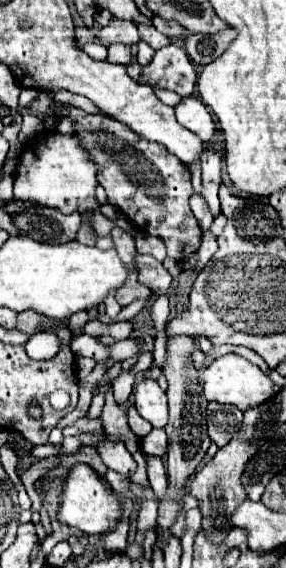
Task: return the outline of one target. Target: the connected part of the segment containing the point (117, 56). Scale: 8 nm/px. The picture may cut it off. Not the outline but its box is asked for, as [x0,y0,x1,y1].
[108,43,136,65]

